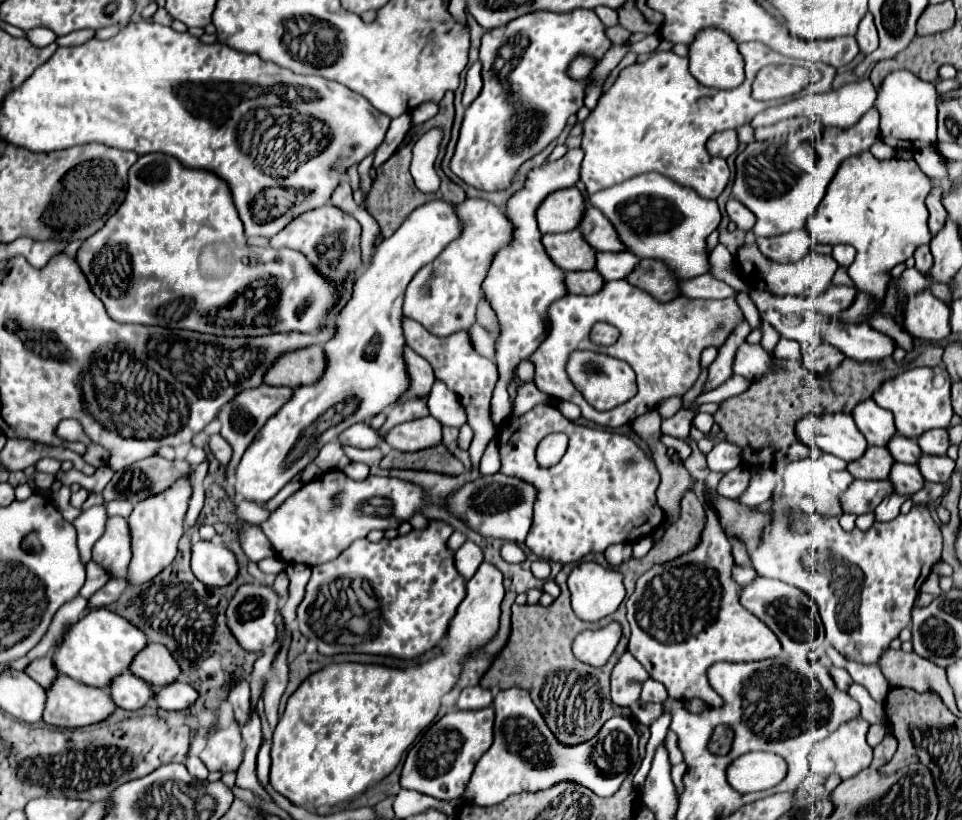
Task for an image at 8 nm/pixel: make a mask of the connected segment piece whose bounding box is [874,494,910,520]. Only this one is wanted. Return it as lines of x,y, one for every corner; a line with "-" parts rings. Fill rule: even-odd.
898,494
886,496
886,498
878,504
878,508
874,510
876,520
892,520
892,518
896,518
896,516
900,514
902,502
908,500
908,498
910,498
910,496
898,496

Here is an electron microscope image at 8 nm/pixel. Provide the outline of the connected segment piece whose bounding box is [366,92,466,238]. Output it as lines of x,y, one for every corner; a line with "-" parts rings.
448,92
448,94
440,100
440,110
438,110
438,114
436,114
432,120
428,120
428,122
420,124
420,126
414,126
412,132
408,132
406,140
400,144
398,152
396,152
382,168
378,168
378,180
372,184
372,190
370,190
368,200
366,200
366,208
368,208
370,214
376,218
376,222
380,224
380,230
382,230
382,234
384,234
386,238
392,236
392,234
400,228
400,224
408,218
408,214
410,214
412,210
416,210
418,206
422,206
422,204
426,204
426,202
430,202
430,200
446,200
446,202
452,202
452,204
454,204
454,202
462,202
462,200
466,198
464,188
440,188
436,194
426,194
426,196
424,196
424,194
416,188
416,184
414,184
414,180
412,180
412,174
410,174
410,170
408,170
410,160
412,160
412,146
414,146
414,142
416,142
426,130
430,130
432,126
452,124
452,120
454,120
454,94

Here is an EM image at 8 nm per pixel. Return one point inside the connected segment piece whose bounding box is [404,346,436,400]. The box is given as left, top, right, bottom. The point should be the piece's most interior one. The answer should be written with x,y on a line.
422,376

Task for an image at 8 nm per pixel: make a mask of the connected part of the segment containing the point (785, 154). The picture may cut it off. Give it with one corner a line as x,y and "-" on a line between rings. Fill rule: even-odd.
870,108
854,126
826,126
820,138
812,138
812,124
808,122
786,138
750,142
736,158
732,198
742,202
756,216
756,224
752,228
754,236
778,236
804,228
806,218
816,212
826,196
826,188
838,166
846,158
866,152
878,140
878,122
878,112

